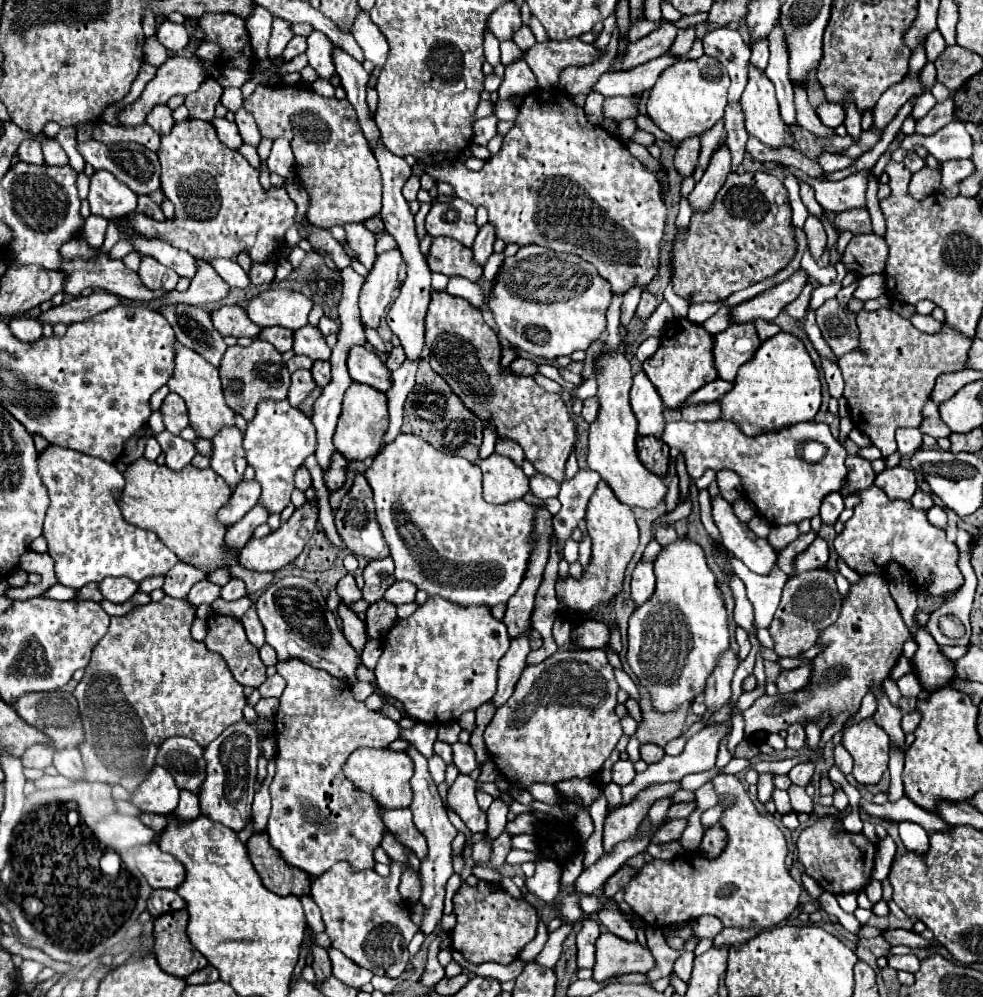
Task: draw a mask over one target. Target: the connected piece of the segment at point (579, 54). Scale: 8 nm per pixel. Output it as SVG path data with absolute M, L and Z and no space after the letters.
M572 37L572 41L536 43L532 49L524 53L524 59L534 71L538 87L544 91L552 91L556 89L558 75L564 67L592 65L604 53L604 49L596 49L592 43L582 43L580 39Z

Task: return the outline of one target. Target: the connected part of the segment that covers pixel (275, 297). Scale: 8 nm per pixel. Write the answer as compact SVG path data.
M268 289L252 297L246 313L258 327L286 327L286 329L300 329L308 323L308 313L312 309L312 301L288 289Z

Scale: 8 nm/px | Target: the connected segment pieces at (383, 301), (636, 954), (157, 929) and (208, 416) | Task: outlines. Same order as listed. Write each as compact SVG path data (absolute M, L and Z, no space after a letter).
M388 249L378 255L372 273L368 273L366 277L366 283L360 291L360 313L362 321L372 329L378 327L380 319L384 317L392 301L392 293L398 285L400 265L402 265L400 251Z
M602 933L596 941L596 965L594 965L594 981L606 981L616 975L626 973L648 973L652 967L656 967L656 959L650 953L648 947L642 947L638 941L624 941L612 933Z
M170 911L154 919L154 953L160 967L176 977L186 979L190 973L206 967L206 959L194 949L186 935L188 911Z
M174 341L174 371L166 385L170 387L170 391L178 393L186 401L190 413L190 427L194 427L200 433L200 437L212 439L222 425L234 423L234 413L232 409L228 409L222 395L218 369L214 365L208 365L208 361L200 353L188 349L180 341Z

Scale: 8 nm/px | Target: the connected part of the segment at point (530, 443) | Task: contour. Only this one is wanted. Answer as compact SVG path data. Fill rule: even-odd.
M432 291L426 313L426 347L430 349L432 369L448 381L468 409L476 411L482 421L494 421L500 437L516 441L538 473L558 483L564 481L564 463L576 443L572 415L560 395L544 391L532 377L518 377L512 375L510 369L500 369L498 335L486 325L480 309L472 307L462 297L454 297L446 291Z

